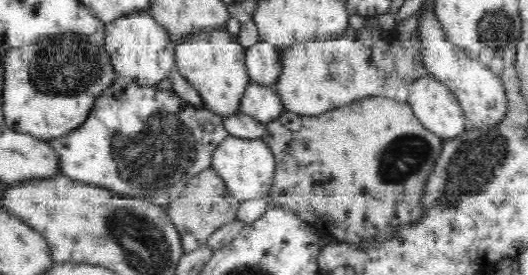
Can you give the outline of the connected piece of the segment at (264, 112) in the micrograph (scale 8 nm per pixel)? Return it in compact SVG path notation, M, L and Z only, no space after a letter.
M253 82L245 92L240 106L240 113L250 115L264 124L276 120L284 110L282 101L274 88Z

